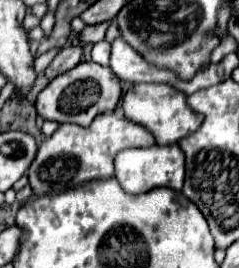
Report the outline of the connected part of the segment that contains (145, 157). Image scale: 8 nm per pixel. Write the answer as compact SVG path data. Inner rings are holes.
M167 145L167 147L143 147L143 149L125 149L117 153L115 157L115 179L123 187L125 193L141 195L157 187L169 187L175 191L181 191L185 177L185 157L179 145Z

